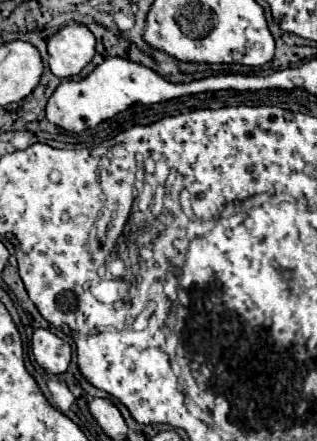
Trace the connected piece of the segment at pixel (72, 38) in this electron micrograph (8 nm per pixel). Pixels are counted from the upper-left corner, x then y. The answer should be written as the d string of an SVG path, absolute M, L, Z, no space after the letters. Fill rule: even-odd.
M71 23L49 39L47 51L51 71L65 79L77 75L93 59L95 37L85 25Z

